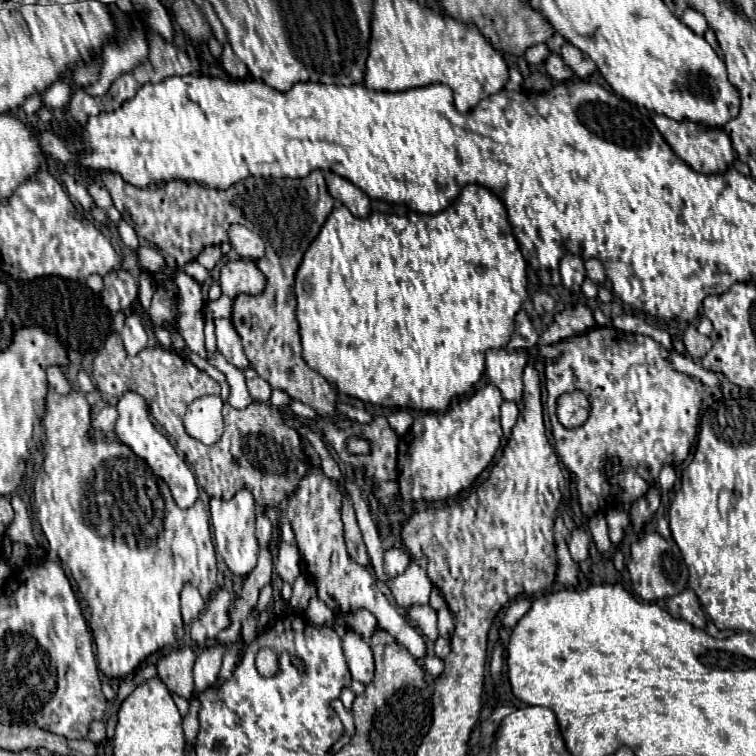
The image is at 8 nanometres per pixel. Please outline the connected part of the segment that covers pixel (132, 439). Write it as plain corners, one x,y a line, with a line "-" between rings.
128,391
118,401
116,409
118,409
118,421
116,421
114,429
116,429
118,441
122,441
124,445
128,445
138,457
142,457
150,465
150,469
158,477
162,477
168,483
170,493
172,493
172,497
174,497
174,501
176,501
178,507
182,507
182,509
192,507
192,503
196,503
196,499
198,499
196,477
190,471
190,467
186,465
186,461
182,457
178,457
176,449
168,443
168,439
160,431
156,431
156,427
152,425
150,411
148,411
148,405
146,405
144,397
138,395
138,393
134,393
134,391

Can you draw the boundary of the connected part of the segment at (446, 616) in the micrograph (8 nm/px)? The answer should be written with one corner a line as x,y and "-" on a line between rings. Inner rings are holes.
442,607
442,609
436,611
436,615
438,615
440,635
446,637
446,639
450,639
450,635
454,633
454,615
452,615
452,611
448,607

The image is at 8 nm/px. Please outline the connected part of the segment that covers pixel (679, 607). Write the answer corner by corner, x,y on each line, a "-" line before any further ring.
686,589
680,595
670,597
668,611
674,619
682,619
682,621
692,623
698,629
706,629
706,615
704,615
700,601
696,599
696,593
692,589

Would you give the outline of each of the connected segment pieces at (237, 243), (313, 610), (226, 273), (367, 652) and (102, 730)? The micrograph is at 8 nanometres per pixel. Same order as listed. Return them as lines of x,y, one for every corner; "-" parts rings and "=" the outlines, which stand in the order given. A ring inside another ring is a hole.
232,225
230,231
228,231
228,237
230,237
232,249
240,257
254,259
254,261
264,257
264,241
256,233
246,229
244,225
=
312,597
308,603
308,609
306,609
306,617
312,625
320,627
320,625
330,623
334,619
334,611
328,611
328,607
324,607
324,603
320,603
320,599
=
228,261
220,273
222,293
234,299
236,295
260,295
266,287
264,273
256,267
254,261
=
348,631
342,637
342,649
344,649
344,659
348,663
352,679
368,685
374,677
374,659
372,659
370,645
362,641
360,635
=
92,721
90,723
88,739
94,741
94,743
102,743
106,739
106,725
104,725
104,721

